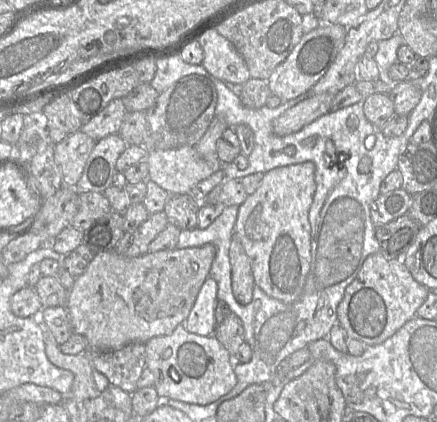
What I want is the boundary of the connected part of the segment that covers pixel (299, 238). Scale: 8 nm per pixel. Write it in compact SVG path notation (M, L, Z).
M304 162L284 167L278 167L264 174L259 188L239 206L237 219L234 227L234 237L242 244L245 252L250 258L255 284L260 287L268 296L285 303L296 301L304 288L311 261L311 227L309 223L309 210L316 191L315 165L313 162Z

